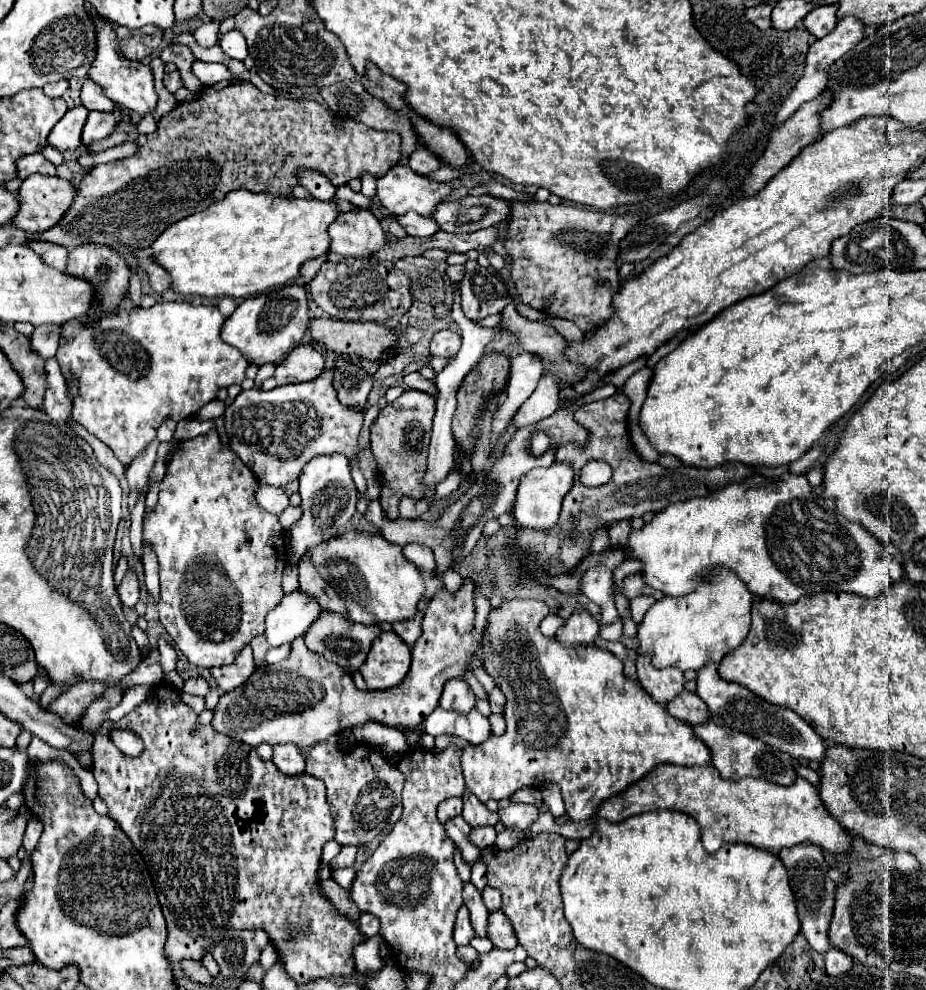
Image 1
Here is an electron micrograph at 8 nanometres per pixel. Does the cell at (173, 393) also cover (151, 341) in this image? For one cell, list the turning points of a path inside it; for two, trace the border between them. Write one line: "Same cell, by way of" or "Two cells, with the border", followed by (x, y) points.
Same cell, by way of (174, 390)

